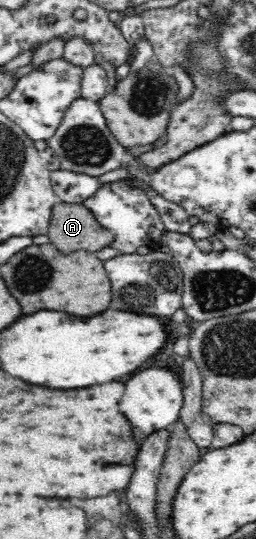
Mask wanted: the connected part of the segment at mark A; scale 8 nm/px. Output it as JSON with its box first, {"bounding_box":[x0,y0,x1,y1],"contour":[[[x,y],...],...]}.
{"bounding_box":[48,203,116,252],"contour":[[[57,203],[52,210],[48,236],[61,252],[103,250],[116,239],[97,222],[94,214],[82,203]]]}

